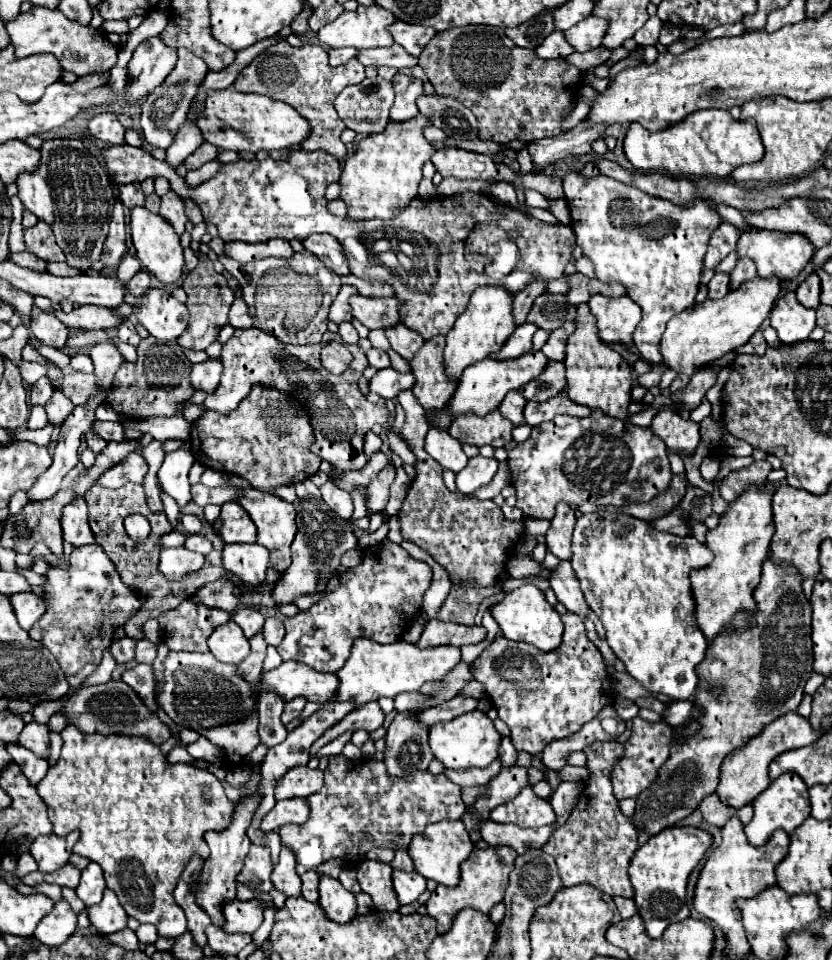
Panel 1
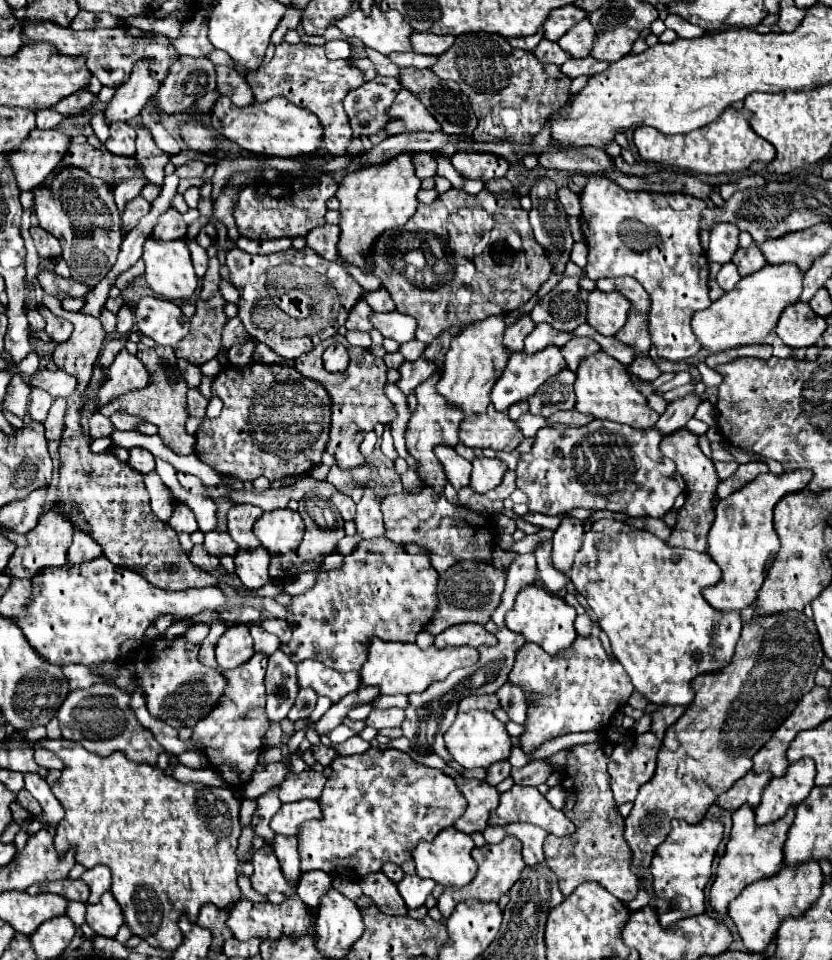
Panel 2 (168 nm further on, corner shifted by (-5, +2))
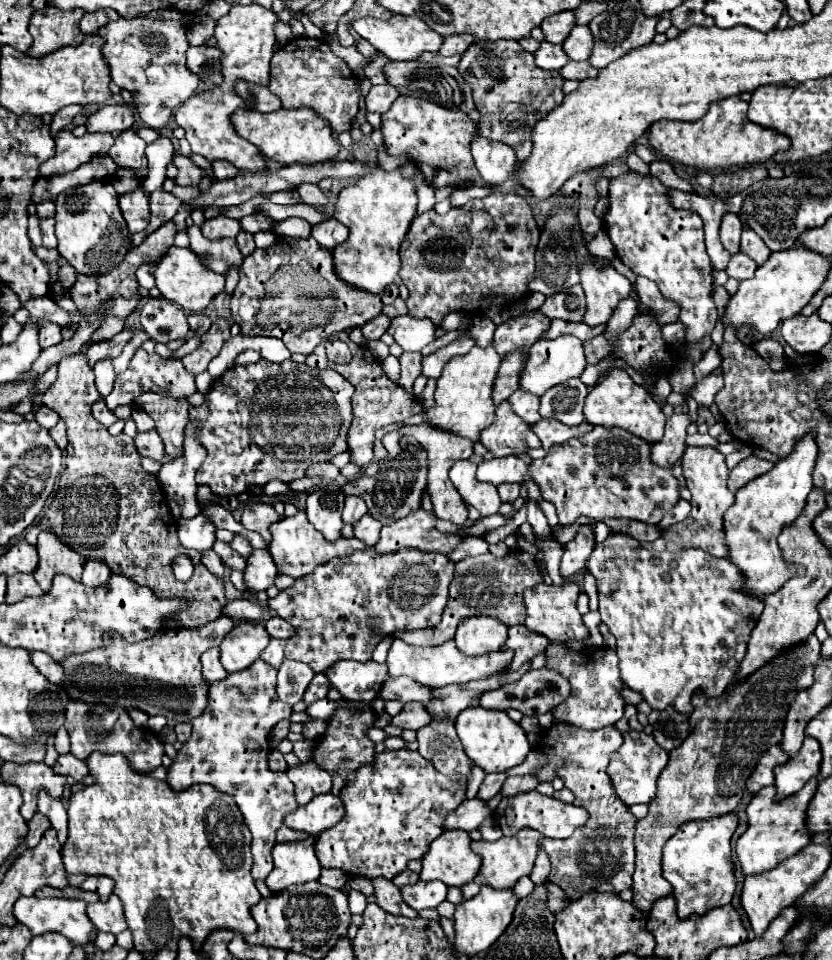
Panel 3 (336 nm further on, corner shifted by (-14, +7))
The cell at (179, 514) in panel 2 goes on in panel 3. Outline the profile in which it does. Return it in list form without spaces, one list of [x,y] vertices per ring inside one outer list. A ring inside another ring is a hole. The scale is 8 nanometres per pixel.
[[[198,514],[194,520],[180,520],[178,538],[184,548],[198,550],[202,554],[212,550],[216,542],[216,526],[204,514]]]

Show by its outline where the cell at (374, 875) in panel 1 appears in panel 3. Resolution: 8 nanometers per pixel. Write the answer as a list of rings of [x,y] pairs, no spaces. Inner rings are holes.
[[[372,880],[374,884],[374,896],[376,896],[376,904],[388,912],[388,914],[394,914],[394,916],[408,916],[408,918],[416,918],[418,912],[412,910],[410,906],[406,906],[406,902],[402,900],[402,894],[400,894],[400,888],[390,882],[390,880]]]

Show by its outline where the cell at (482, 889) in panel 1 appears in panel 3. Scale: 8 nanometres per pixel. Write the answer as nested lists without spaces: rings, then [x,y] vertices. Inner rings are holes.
[[[522,830],[516,836],[502,836],[496,842],[472,842],[472,850],[482,856],[482,882],[492,886],[492,888],[514,888],[514,884],[522,878],[528,876],[530,870],[534,868],[534,860],[538,854],[538,842],[542,834],[534,830]]]

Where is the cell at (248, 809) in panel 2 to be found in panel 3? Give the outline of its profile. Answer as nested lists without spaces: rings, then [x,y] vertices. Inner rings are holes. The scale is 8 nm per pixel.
[[[256,660],[250,668],[230,674],[218,684],[212,684],[208,688],[208,706],[204,708],[202,716],[192,720],[192,736],[184,746],[178,750],[176,758],[172,760],[172,766],[168,768],[166,782],[172,790],[182,792],[188,790],[194,782],[208,782],[220,792],[226,792],[234,796],[236,806],[240,808],[246,826],[252,832],[252,854],[254,854],[254,866],[252,866],[252,878],[264,880],[272,872],[272,848],[276,844],[276,832],[284,824],[284,816],[292,814],[298,804],[294,800],[294,786],[290,784],[290,778],[286,772],[272,772],[266,764],[268,752],[270,752],[270,730],[284,718],[290,718],[292,706],[284,704],[276,696],[276,672],[274,668],[266,668],[262,660]]]

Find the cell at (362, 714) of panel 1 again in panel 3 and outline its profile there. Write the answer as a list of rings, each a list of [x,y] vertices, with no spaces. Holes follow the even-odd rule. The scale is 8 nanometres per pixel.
[[[410,702],[402,708],[402,712],[398,716],[394,716],[392,724],[400,726],[400,728],[410,728],[410,730],[420,730],[422,726],[426,726],[430,722],[430,714],[426,712],[426,708],[419,702]]]

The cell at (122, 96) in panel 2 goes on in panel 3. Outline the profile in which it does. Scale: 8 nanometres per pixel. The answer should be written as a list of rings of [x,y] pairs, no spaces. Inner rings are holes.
[[[104,106],[86,120],[88,132],[124,132],[134,124],[132,106]]]

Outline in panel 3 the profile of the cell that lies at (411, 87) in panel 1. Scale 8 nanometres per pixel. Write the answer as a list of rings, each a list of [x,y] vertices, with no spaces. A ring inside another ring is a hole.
[[[398,96],[390,110],[382,114],[382,134],[388,156],[410,156],[432,188],[486,186],[470,154],[470,142],[476,132],[478,124],[464,112],[448,110],[412,96]]]

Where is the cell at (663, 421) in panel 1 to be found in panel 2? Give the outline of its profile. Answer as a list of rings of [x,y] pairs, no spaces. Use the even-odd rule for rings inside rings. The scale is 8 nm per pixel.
[[[687,427],[677,429],[669,435],[663,435],[661,441],[661,451],[665,457],[669,457],[671,461],[675,461],[677,471],[681,473],[681,477],[685,479],[687,487],[689,487],[689,495],[685,505],[677,511],[677,525],[669,537],[669,545],[673,547],[687,547],[687,549],[697,549],[697,551],[705,551],[707,549],[707,531],[715,519],[713,507],[711,507],[711,499],[715,495],[719,477],[715,473],[713,461],[707,459],[701,449],[699,449],[699,435],[695,435],[693,431],[689,431]],[[677,535],[677,537],[675,537]]]

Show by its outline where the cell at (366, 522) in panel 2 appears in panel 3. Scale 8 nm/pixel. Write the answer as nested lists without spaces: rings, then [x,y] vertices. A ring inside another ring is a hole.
[[[366,514],[362,520],[358,520],[354,524],[354,536],[358,540],[362,540],[366,546],[374,546],[378,542],[380,528],[382,528],[382,524],[378,520],[374,520],[370,514]]]

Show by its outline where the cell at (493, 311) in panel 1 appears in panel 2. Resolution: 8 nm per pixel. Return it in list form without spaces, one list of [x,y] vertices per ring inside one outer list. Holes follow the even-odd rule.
[[[505,313],[477,321],[477,325],[467,325],[459,335],[453,337],[451,347],[445,355],[443,375],[437,383],[437,391],[453,405],[459,405],[463,413],[483,413],[489,405],[489,389],[497,379],[497,373],[505,367],[509,359],[509,349],[503,345],[505,333]]]

